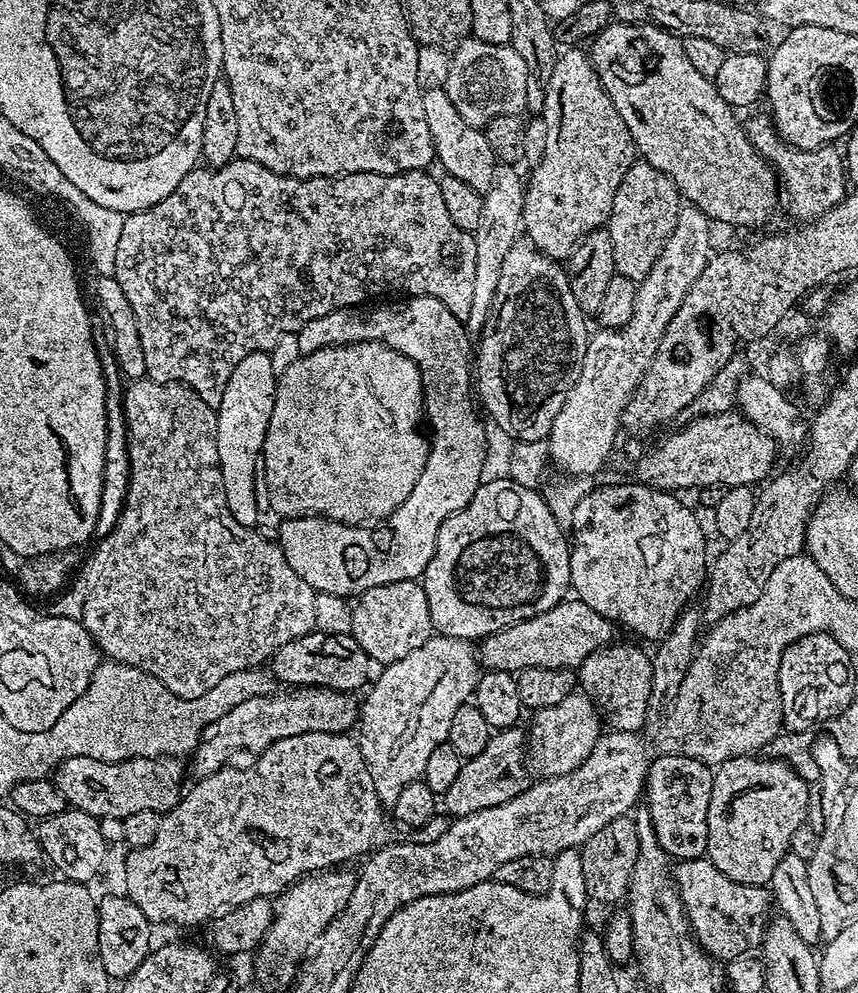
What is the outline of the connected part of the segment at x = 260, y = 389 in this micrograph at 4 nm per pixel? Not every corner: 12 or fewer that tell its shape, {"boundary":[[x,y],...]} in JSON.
{"boundary":[[267,352],[235,366],[216,413],[218,458],[263,449],[278,379]]}

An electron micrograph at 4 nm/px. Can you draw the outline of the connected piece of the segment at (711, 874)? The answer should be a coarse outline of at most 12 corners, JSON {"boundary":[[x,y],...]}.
{"boundary":[[707,858],[674,881],[708,956],[763,945],[767,887],[734,882]]}

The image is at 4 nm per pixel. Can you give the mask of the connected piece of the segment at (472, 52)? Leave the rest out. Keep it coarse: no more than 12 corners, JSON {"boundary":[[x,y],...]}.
{"boundary":[[465,38],[442,87],[470,126],[527,109],[511,44]]}

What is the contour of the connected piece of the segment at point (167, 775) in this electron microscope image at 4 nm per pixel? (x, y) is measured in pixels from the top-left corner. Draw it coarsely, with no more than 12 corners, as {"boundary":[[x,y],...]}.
{"boundary":[[71,756],[54,783],[97,818],[163,814],[181,798],[175,756]]}

